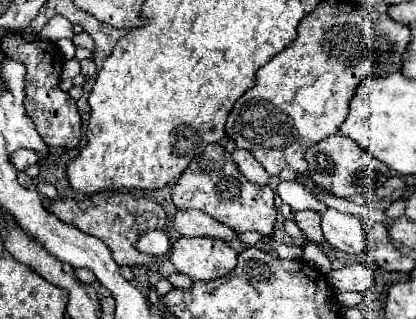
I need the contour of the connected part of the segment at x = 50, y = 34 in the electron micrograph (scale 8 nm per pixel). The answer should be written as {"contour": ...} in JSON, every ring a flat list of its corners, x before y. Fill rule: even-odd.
{"contour":[[53,16,43,30,39,32,41,40,61,40,61,38,73,38,73,30,71,30,71,22,63,16]]}

